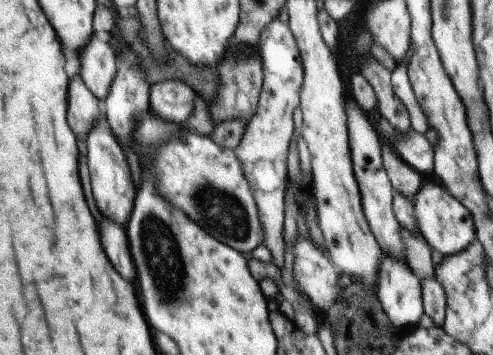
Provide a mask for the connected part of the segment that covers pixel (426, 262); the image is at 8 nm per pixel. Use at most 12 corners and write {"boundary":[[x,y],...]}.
{"boundary":[[401,227],[405,261],[419,279],[435,274],[429,242]]}

